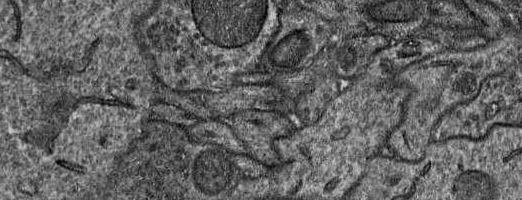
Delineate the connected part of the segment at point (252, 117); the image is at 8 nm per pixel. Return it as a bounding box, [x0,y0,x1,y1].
[228,110,299,168]

